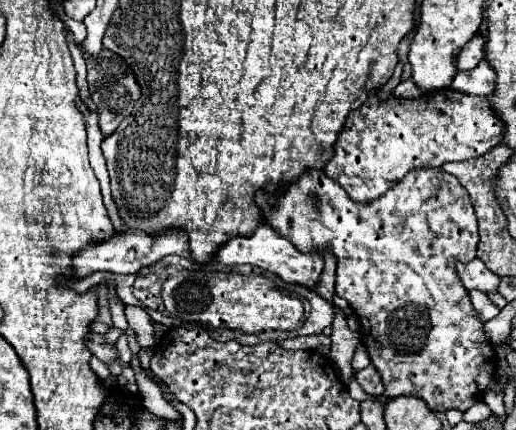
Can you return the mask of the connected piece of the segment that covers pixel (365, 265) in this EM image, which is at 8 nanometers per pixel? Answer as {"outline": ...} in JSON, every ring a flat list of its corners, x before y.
{"outline":[[308,169,300,175,300,179,296,183,292,183,290,187,286,187,278,199,276,199,276,207,272,207,268,203,268,195,264,191,258,191,256,193,256,203,262,207,262,213,268,221,268,225,272,229,276,229,282,237,290,239,298,251,324,251,324,249,330,249,336,259,338,259,338,269,336,269,336,293,348,301,348,305,354,309,358,321,360,321,360,335,364,337,364,345,368,349,368,355,372,359,372,365,378,369,380,377,382,377,382,383,386,387,384,395,394,399,398,395,418,395,422,397,428,407,432,411,442,411,446,413,448,409,458,409,458,411,468,411,476,401,484,399,484,395,488,391,494,391,498,393,500,387,498,387,498,381,496,381,496,357,494,357,494,347,492,343,486,339,486,333,484,333,484,321,480,321,474,311,472,311,472,303,470,303,470,297,468,293,462,289,462,285,458,285,458,275,456,275,456,263,468,263,476,257,476,247,478,247,478,225,476,225,476,215,474,215,474,207,470,203,470,197,468,197,468,191,460,185,460,181,442,171,442,169,412,169,410,173,406,173,406,177,394,185,392,189,388,189,382,197,374,199,372,203,356,203,356,201,350,201,348,193,344,193,336,181,332,181,324,171,320,169]]}

